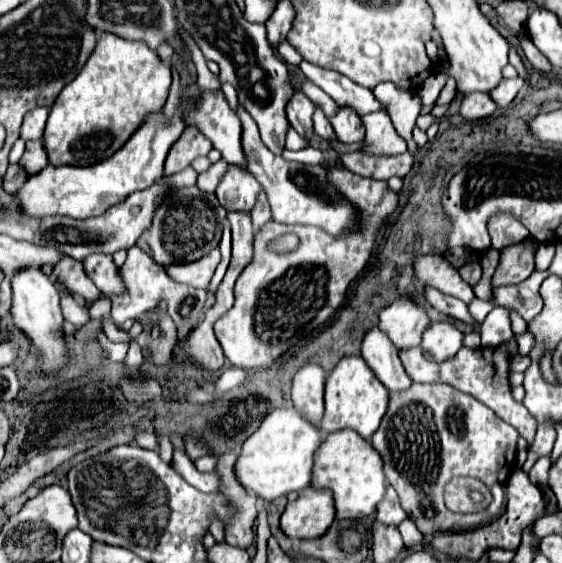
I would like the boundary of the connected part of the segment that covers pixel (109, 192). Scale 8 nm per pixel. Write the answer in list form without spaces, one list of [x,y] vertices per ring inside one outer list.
[[[181,110],[175,112],[171,122],[165,122],[165,114],[153,114],[145,124],[127,140],[127,144],[117,150],[111,158],[87,166],[47,166],[39,174],[31,176],[27,184],[17,194],[17,204],[27,216],[69,216],[69,218],[91,218],[103,214],[109,206],[119,204],[129,194],[149,188],[149,184],[161,180],[163,162],[169,148],[181,136],[185,124],[181,120]]]

